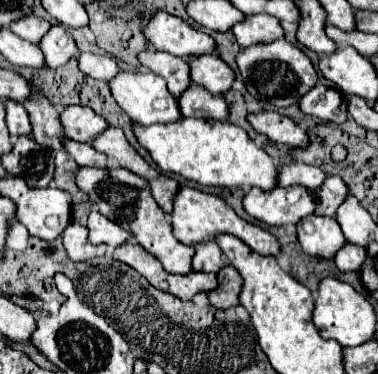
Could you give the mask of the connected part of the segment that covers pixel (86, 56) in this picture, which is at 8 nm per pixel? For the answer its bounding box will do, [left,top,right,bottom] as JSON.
[79,52,119,82]

